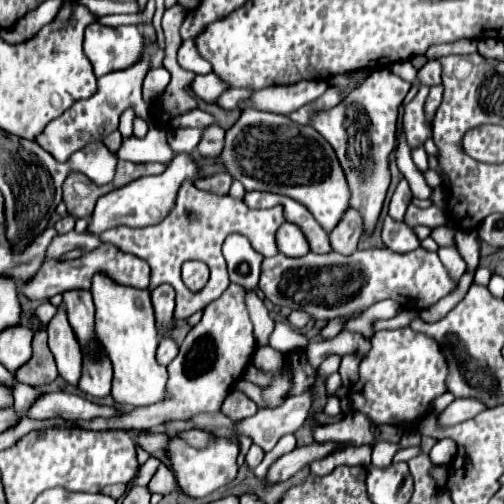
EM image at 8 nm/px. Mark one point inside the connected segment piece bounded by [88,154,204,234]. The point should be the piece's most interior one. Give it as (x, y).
(147, 201)

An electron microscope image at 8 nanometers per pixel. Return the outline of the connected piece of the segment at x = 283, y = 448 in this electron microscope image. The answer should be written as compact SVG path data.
M286 434L286 436L282 436L276 447L272 448L270 452L266 452L266 456L264 456L264 460L260 462L260 466L254 470L254 474L257 478L263 478L266 476L266 472L268 472L268 468L272 466L272 462L278 458L278 456L282 456L282 454L286 454L286 452L292 452L294 448L297 446L297 441L294 434Z

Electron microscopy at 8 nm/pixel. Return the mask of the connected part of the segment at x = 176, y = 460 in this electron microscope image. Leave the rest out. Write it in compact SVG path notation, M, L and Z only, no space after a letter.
M174 438L172 444L166 448L166 452L178 474L180 488L192 498L202 498L202 496L210 494L212 490L228 484L230 480L236 478L236 472L238 472L238 464L236 464L238 446L234 442L230 442L228 438L218 438L214 444L210 444L204 450L196 450L192 446L188 446L184 440Z

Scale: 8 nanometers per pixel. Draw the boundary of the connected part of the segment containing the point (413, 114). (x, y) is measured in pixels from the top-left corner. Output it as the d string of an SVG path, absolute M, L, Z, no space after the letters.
M420 84L416 96L404 108L402 128L404 128L406 142L410 146L424 144L424 140L432 136L432 128L430 128L430 124L424 118L424 102L426 102L426 96L428 96L428 88Z

